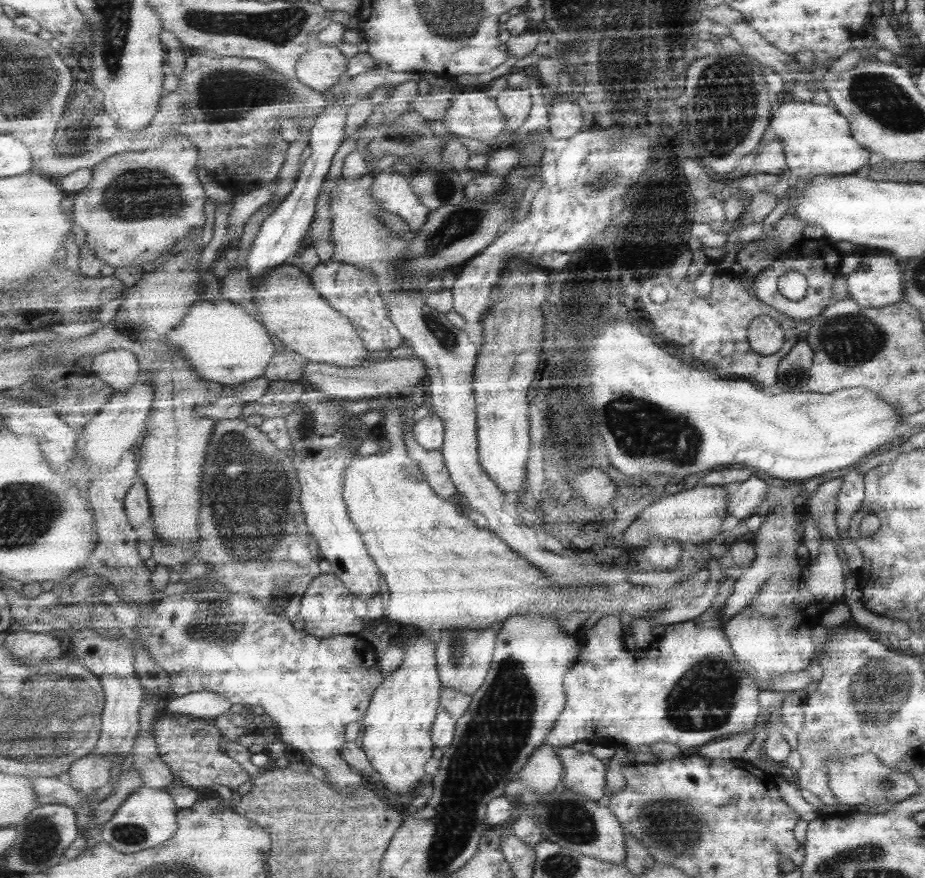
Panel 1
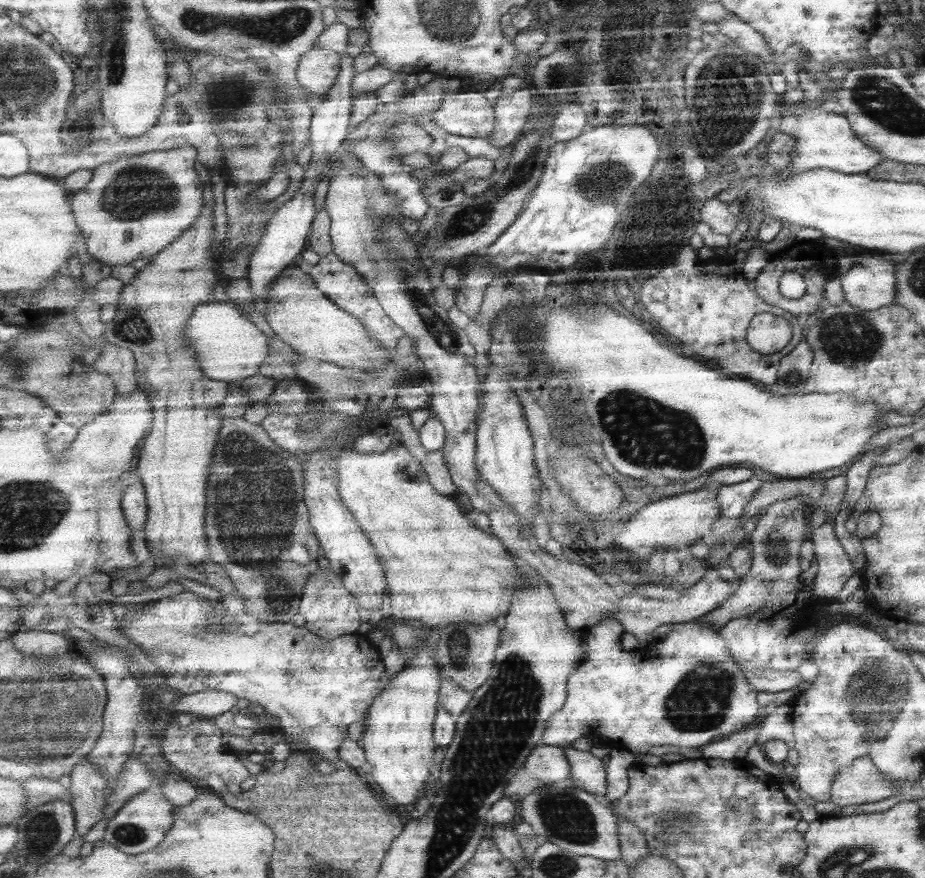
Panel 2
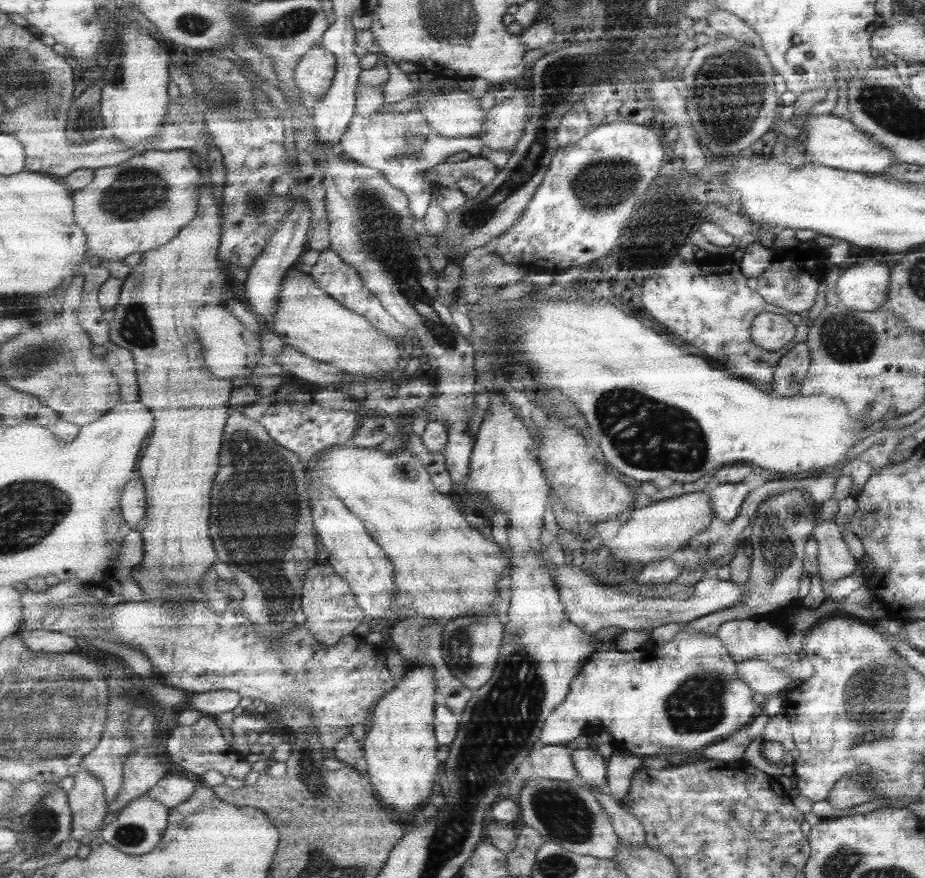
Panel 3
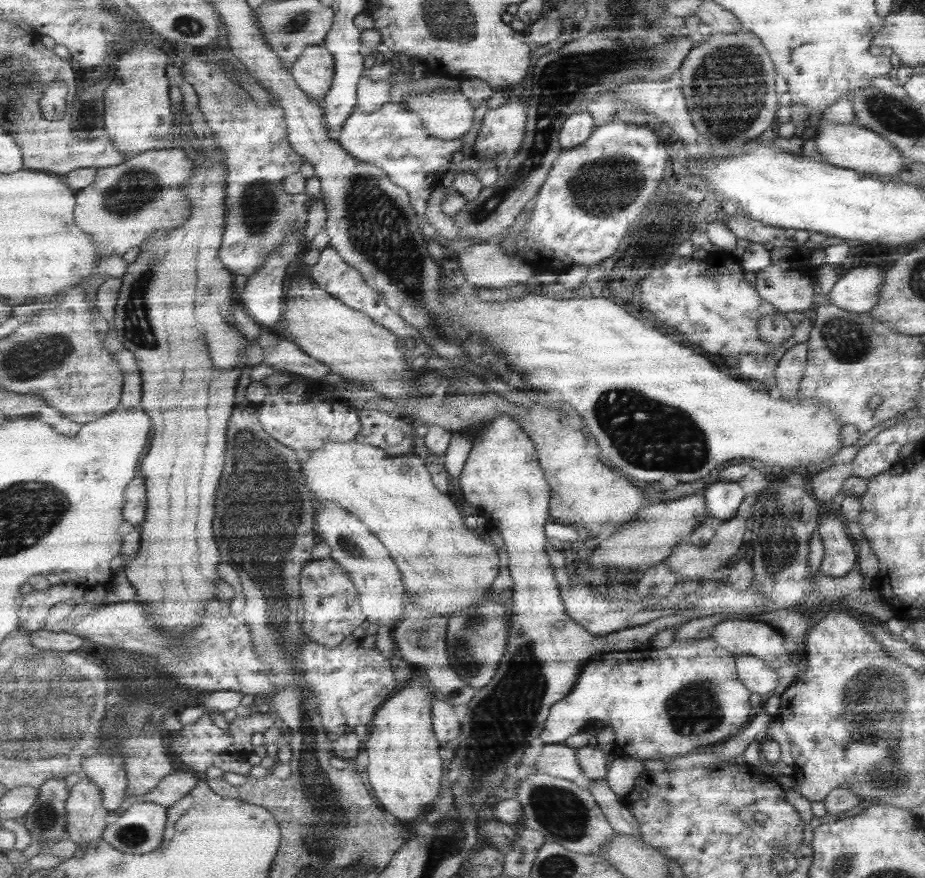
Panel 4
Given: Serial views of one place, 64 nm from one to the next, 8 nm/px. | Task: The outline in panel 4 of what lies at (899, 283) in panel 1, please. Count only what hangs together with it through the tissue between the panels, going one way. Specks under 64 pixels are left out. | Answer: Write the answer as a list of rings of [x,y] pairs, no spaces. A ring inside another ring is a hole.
[[[873,266],[853,268],[849,270],[849,274],[837,276],[837,282],[823,298],[823,302],[845,310],[847,314],[869,314],[871,308],[877,304],[881,278],[883,272]]]

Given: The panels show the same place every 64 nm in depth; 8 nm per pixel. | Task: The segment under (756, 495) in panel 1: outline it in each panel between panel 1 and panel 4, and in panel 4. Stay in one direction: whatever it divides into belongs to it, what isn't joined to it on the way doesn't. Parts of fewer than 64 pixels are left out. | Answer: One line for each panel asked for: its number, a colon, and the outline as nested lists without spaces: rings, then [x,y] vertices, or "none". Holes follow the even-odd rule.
2: [[[749,478],[741,484],[733,484],[733,486],[721,486],[717,490],[717,500],[719,500],[719,508],[721,508],[721,518],[741,518],[743,510],[747,506],[747,500],[751,498],[751,494],[755,494],[759,490],[759,482],[757,478]]]
3: [[[719,484],[715,490],[709,492],[713,512],[717,520],[723,520],[725,524],[733,522],[739,514],[739,508],[747,496],[745,484]]]
4: [[[717,480],[705,490],[703,496],[707,498],[707,516],[727,522],[735,518],[735,510],[743,500],[743,490],[739,488],[739,482]]]

